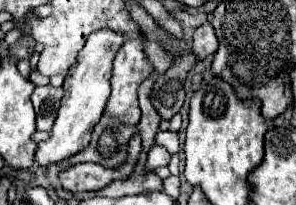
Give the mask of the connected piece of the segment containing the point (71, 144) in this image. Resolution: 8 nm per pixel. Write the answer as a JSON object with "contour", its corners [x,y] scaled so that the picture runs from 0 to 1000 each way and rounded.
{"contour":[[[338,141],[338,151],[304,161],[284,239],[264,259],[257,307],[223,356],[216,473],[209,473],[209,512],[196,532],[196,571],[176,620],[176,668],[128,707],[122,785],[135,795],[135,815],[162,815],[162,795],[189,795],[236,756],[257,756],[304,698],[311,629],[338,590],[365,463],[372,463],[378,298],[419,200],[426,200],[426,171],[399,151],[372,151],[372,141]]]}

